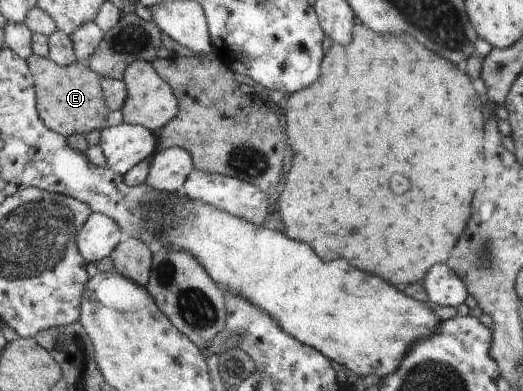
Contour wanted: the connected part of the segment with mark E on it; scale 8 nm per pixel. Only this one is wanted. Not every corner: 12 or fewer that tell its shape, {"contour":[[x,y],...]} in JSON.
{"contour":[[34,53],[39,113],[71,137],[104,128],[100,76]]}

